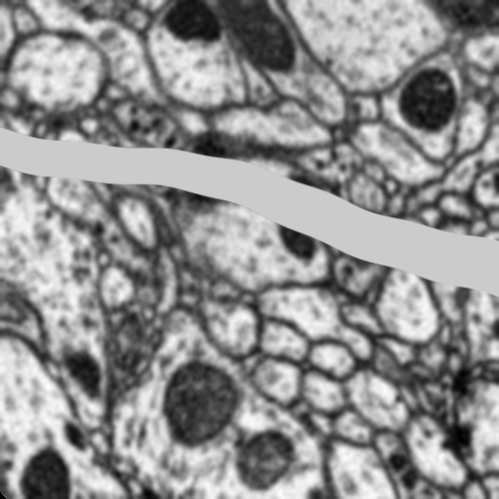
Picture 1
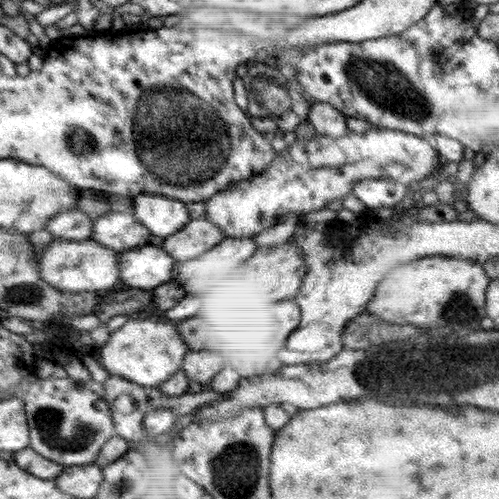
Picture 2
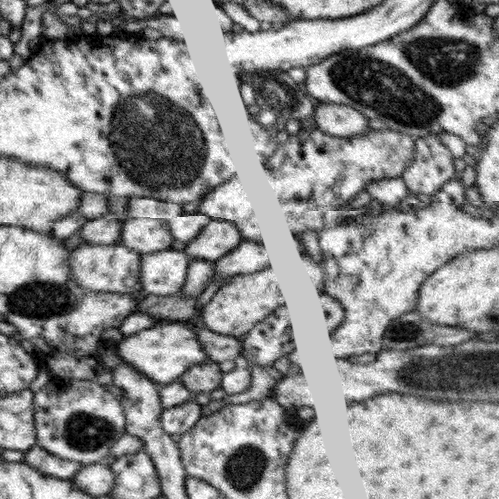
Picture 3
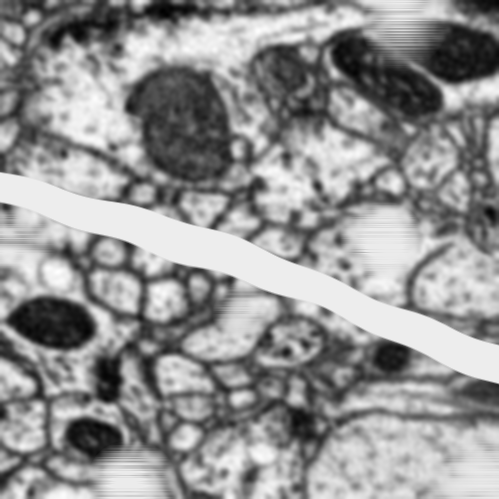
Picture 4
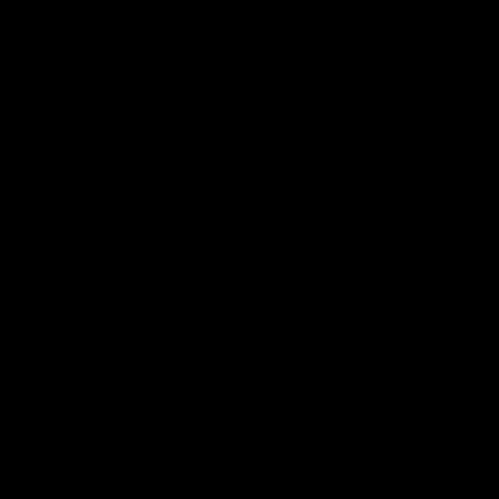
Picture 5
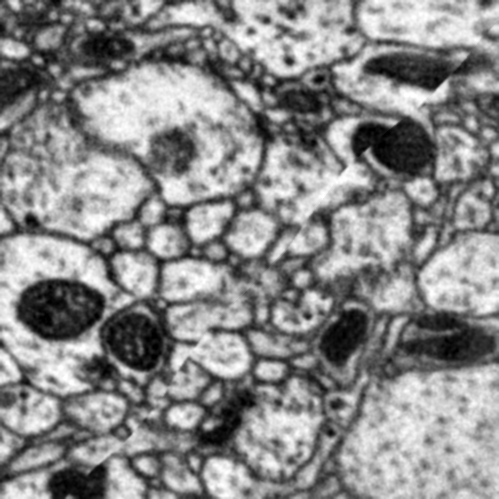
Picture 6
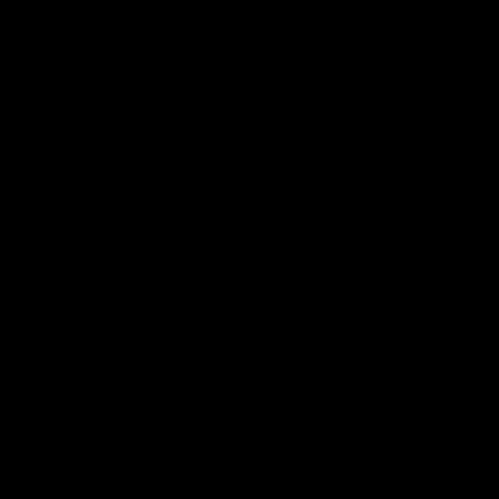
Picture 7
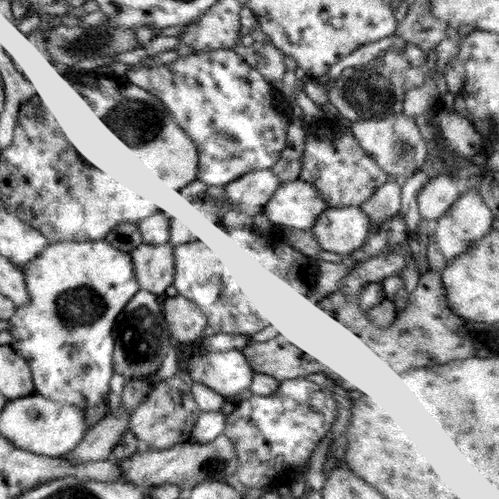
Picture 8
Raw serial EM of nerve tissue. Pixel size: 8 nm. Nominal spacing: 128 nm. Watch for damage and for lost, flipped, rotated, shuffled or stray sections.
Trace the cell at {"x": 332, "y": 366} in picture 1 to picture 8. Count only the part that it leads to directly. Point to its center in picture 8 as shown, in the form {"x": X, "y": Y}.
{"x": 234, "y": 293}

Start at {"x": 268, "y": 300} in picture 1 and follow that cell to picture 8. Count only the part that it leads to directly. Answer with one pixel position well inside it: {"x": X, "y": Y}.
{"x": 341, "y": 230}

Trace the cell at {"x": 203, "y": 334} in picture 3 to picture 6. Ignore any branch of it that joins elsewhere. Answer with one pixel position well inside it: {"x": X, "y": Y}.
{"x": 271, "y": 346}

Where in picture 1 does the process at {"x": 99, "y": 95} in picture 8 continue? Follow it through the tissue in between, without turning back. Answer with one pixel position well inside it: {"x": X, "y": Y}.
{"x": 365, "y": 491}

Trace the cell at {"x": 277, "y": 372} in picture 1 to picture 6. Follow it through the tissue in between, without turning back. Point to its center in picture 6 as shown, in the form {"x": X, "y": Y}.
{"x": 205, "y": 222}

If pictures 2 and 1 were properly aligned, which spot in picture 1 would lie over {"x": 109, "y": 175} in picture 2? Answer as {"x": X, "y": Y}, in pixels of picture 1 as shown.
{"x": 275, "y": 419}

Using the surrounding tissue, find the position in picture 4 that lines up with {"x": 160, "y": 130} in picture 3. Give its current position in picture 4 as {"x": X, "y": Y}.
{"x": 182, "y": 106}

